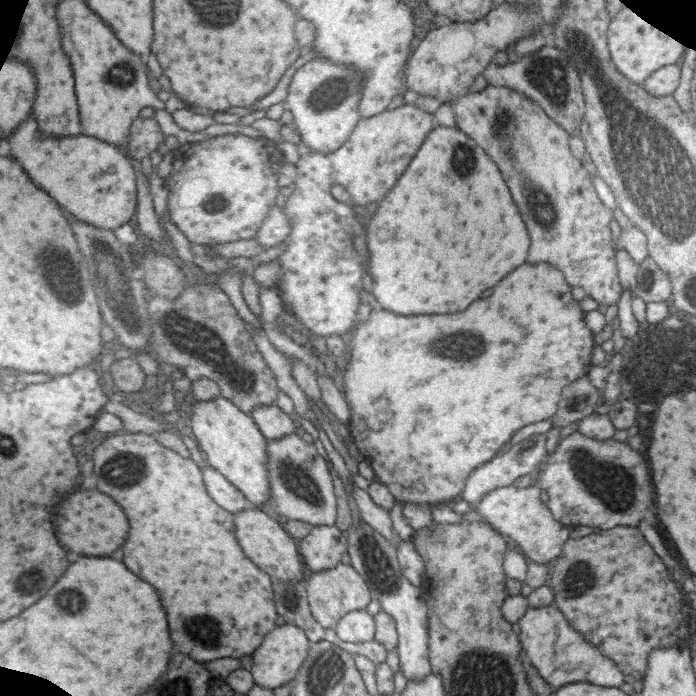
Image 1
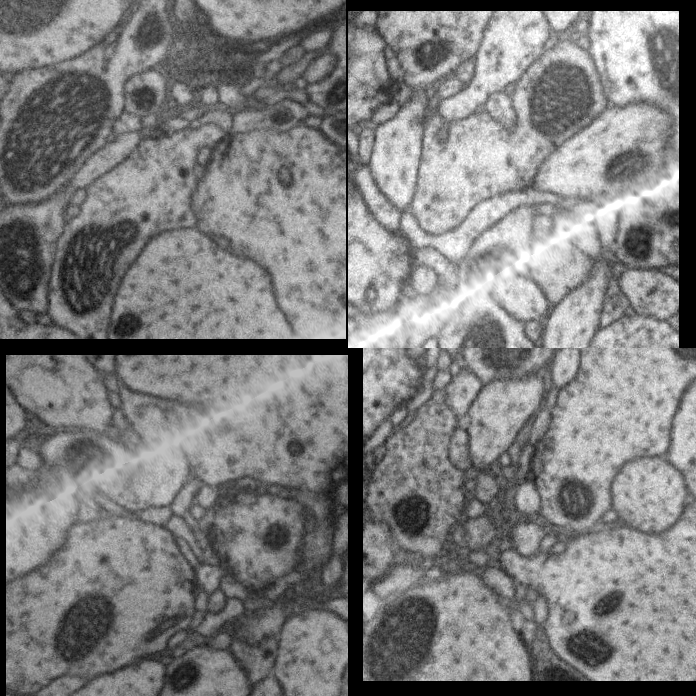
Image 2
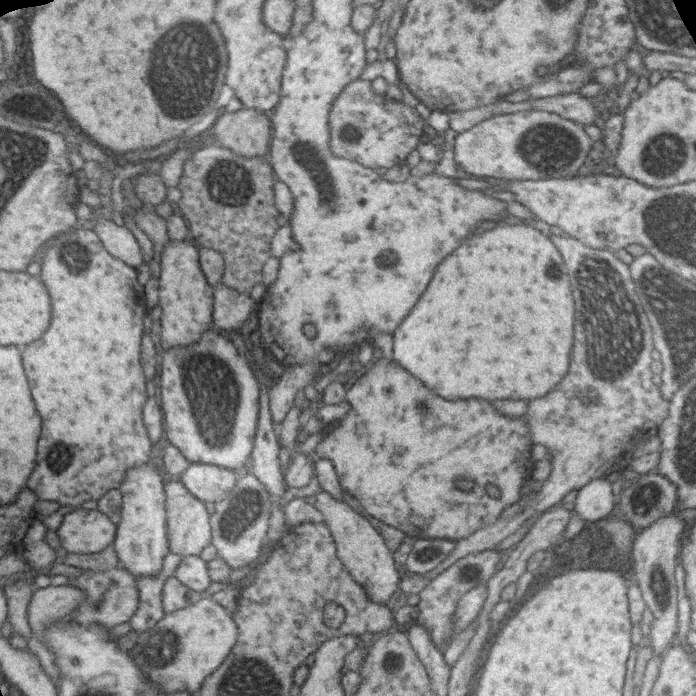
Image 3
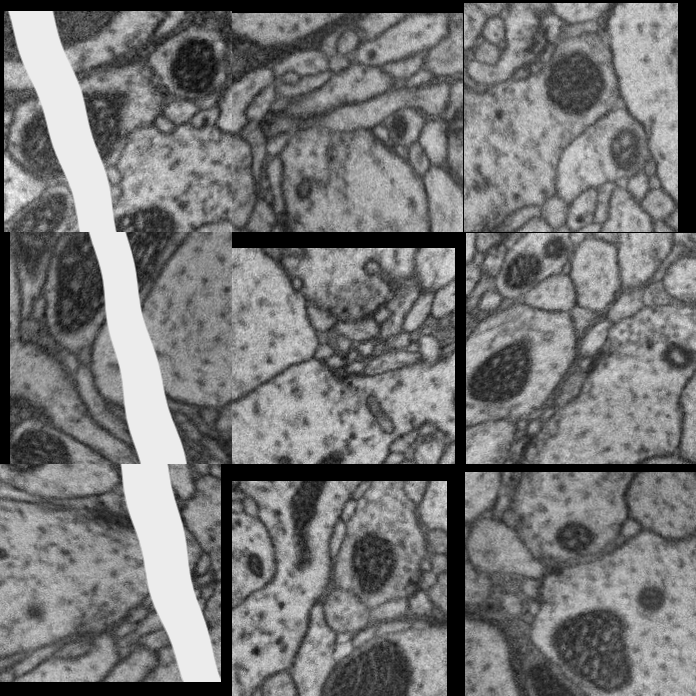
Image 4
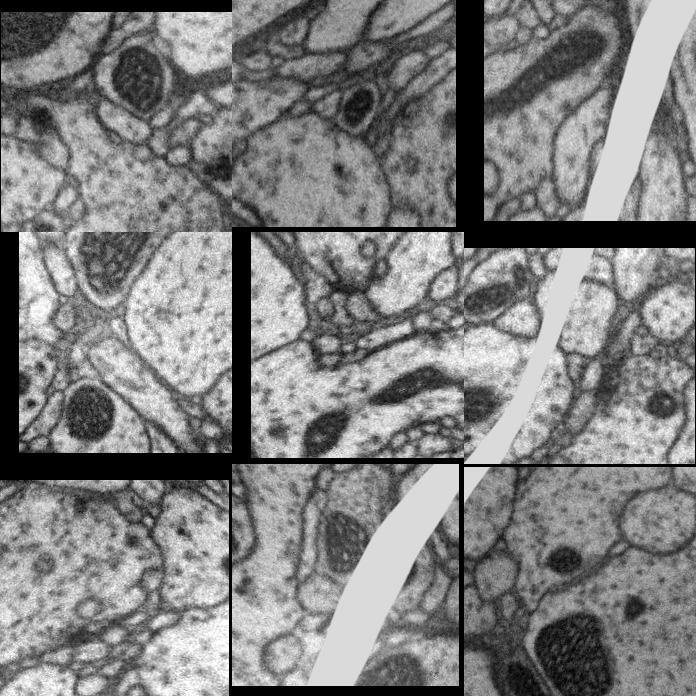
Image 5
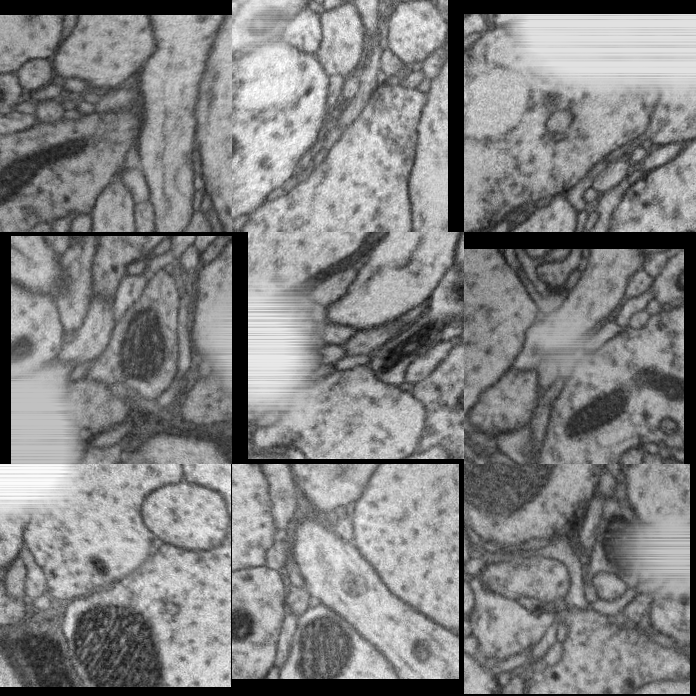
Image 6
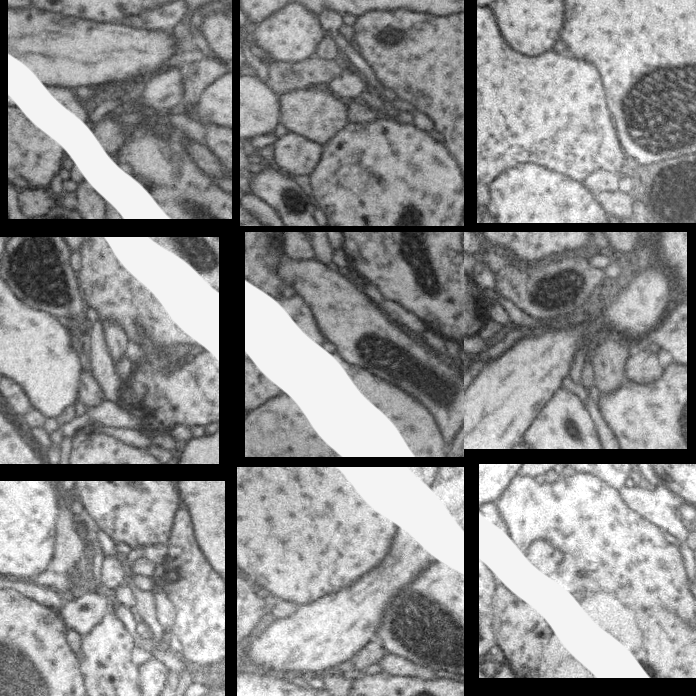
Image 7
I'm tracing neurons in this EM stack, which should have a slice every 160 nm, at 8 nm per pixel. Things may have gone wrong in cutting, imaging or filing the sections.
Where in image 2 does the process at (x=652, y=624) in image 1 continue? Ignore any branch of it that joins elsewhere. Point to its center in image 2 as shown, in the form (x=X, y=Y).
(x=435, y=20)

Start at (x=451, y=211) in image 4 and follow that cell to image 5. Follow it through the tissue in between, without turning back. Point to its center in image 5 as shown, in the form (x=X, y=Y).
(x=418, y=257)

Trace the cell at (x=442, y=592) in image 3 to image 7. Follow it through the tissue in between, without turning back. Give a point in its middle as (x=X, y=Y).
(x=132, y=499)

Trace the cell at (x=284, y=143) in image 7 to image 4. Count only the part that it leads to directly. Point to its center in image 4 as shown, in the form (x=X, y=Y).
(x=555, y=293)

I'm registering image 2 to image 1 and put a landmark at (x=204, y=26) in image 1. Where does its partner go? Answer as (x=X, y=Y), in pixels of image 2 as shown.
(x=117, y=618)

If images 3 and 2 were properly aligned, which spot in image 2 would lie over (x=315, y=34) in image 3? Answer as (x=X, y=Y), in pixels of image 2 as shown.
(x=255, y=655)

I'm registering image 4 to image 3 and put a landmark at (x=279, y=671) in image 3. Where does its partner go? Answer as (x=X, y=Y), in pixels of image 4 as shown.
(x=545, y=85)

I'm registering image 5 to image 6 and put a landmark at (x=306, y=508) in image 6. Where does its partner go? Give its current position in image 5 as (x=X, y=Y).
(x=82, y=278)

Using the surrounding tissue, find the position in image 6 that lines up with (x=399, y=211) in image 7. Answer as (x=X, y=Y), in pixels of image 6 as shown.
(x=677, y=384)

